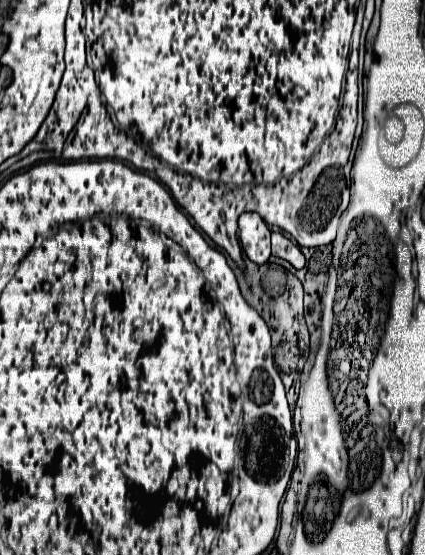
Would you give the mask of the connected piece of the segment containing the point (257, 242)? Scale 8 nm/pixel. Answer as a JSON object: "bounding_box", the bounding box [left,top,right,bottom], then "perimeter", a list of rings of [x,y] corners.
{"bounding_box":[239,213,271,265],"perimeter":[[[243,213],[239,217],[239,243],[243,253],[257,265],[267,263],[271,257],[269,227],[257,213]]]}

